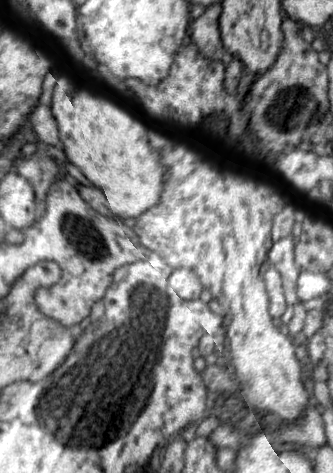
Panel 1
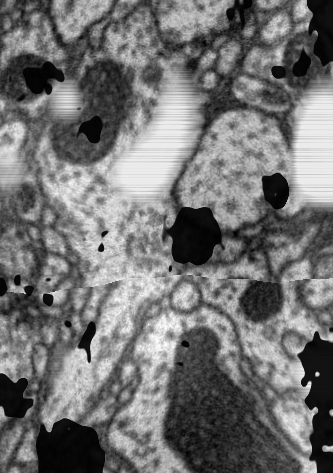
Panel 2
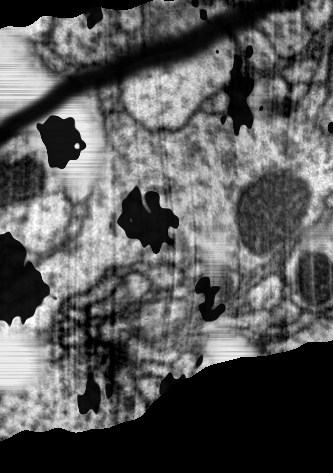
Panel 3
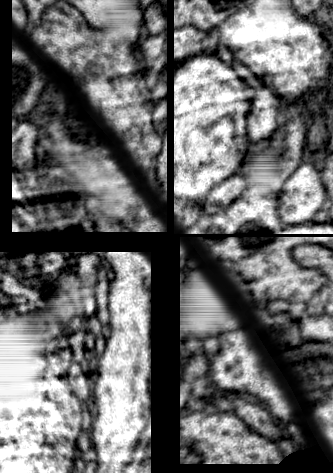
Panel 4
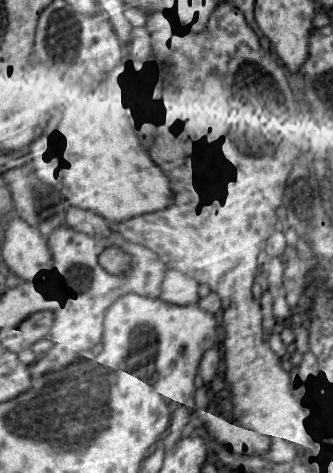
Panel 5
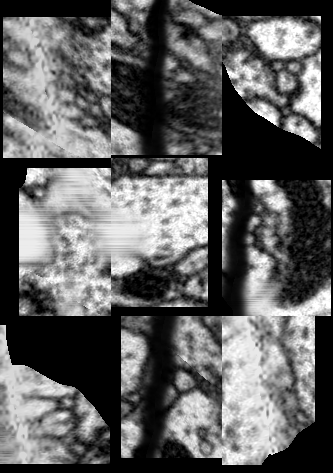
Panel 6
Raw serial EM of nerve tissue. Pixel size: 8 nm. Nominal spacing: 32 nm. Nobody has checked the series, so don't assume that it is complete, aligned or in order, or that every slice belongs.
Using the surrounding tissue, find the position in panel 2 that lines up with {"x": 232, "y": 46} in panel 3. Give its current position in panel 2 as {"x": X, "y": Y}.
{"x": 250, "y": 112}

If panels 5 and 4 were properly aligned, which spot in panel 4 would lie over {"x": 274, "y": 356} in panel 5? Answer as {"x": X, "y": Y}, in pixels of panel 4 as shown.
{"x": 104, "y": 358}

